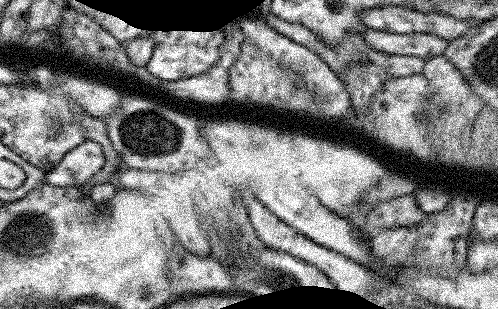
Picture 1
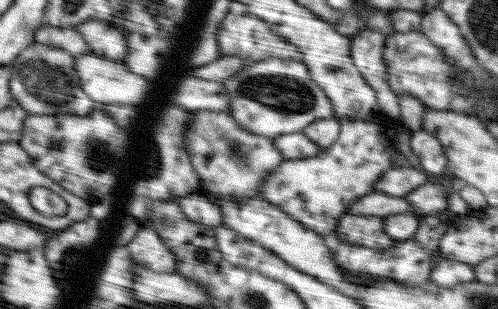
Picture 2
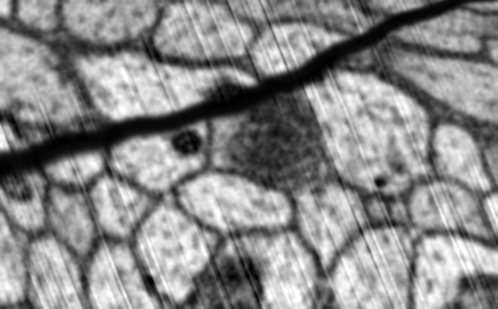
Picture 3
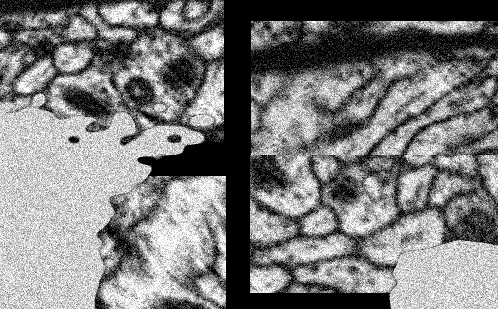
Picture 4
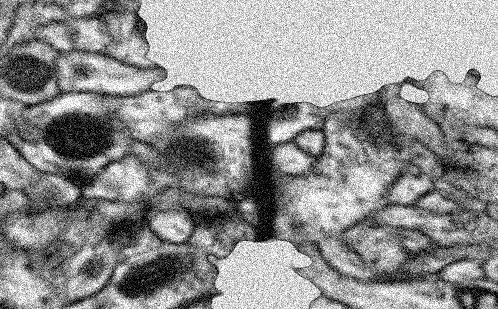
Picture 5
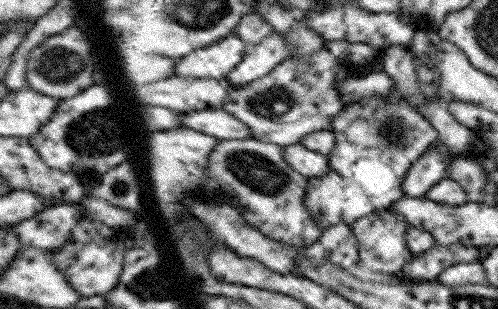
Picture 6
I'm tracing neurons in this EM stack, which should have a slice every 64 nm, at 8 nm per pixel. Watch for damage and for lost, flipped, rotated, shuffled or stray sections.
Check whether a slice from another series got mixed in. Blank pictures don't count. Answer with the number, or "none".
3

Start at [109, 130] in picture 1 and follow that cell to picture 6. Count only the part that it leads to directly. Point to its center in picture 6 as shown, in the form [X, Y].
[159, 167]

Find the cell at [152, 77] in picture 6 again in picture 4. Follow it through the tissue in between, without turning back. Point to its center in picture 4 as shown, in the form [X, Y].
[322, 221]

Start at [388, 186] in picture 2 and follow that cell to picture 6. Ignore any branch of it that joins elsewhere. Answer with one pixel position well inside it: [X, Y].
[431, 169]

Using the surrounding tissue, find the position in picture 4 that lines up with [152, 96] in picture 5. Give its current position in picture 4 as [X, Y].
[359, 267]

